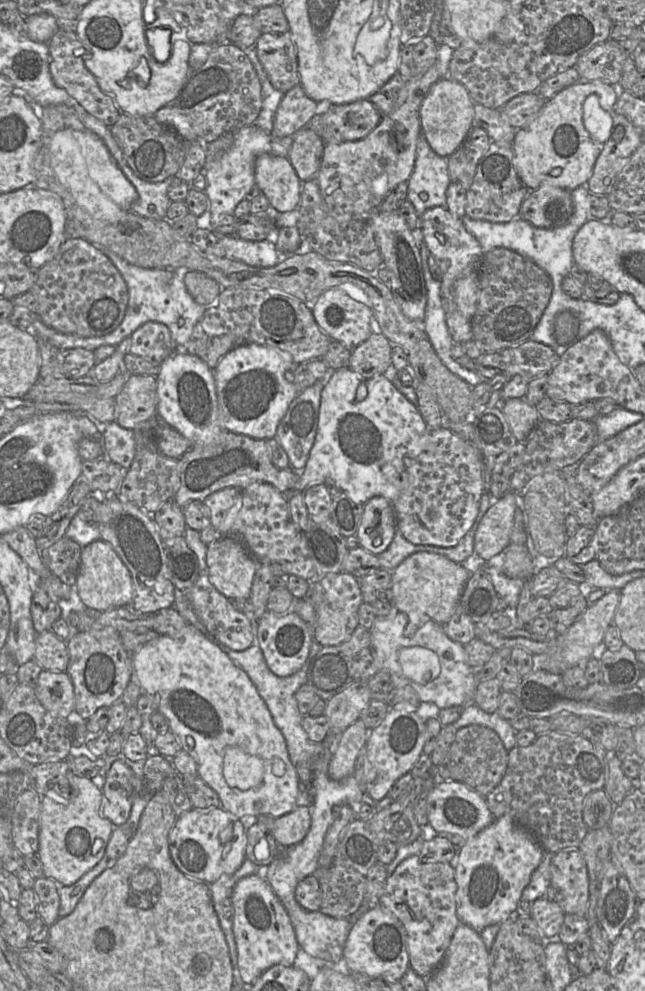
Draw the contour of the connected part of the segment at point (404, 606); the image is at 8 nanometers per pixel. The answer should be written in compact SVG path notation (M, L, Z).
M415 552L392 572L391 594L394 605L399 612L408 616L416 627L428 621L444 625L454 613L465 584L470 576L469 570L460 563L453 562L441 554L432 552Z

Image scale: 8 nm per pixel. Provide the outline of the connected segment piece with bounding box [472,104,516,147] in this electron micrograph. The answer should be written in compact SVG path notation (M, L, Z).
M474 104L472 127L483 128L491 141L503 147L512 147L516 130L503 118L500 109Z

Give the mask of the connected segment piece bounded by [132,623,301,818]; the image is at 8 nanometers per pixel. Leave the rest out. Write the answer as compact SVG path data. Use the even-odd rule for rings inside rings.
M187 623L180 632L174 635L158 636L132 655L132 676L133 680L136 680L139 684L142 692L158 695L159 704L157 710L168 720L169 729L179 740L182 749L188 753L190 752L190 755L194 758L198 776L218 794L222 808L241 818L243 816L258 817L260 815L279 817L295 810L299 806L299 801L301 800L301 782L297 769L290 760L283 734L275 725L270 711L248 675L230 659L228 654L223 650L223 646L219 645L207 633L202 633L193 625ZM187 737L191 737L194 740L194 748L192 750L187 744Z

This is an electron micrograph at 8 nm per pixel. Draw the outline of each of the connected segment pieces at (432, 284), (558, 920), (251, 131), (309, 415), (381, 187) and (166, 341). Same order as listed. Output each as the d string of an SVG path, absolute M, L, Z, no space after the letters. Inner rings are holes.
M419 218L418 226L415 228L413 236L420 251L422 269L427 287L427 305L421 326L443 364L451 372L474 387L483 381L482 377L476 371L462 367L451 354L454 341L446 324L446 307L443 304L441 296L441 284L439 280L433 278L429 271L428 258L431 253L424 240L419 225Z
M547 897L532 903L530 916L536 922L544 941L559 941L558 934L564 921L562 908Z
M255 124L242 127L231 133L232 143L220 156L214 156L206 151L204 166L207 179L206 194L209 198L209 216L206 227L216 232L222 215L232 214L236 206L245 199L246 194L256 183L255 162L259 155L267 153L274 156L288 157L292 136L277 138L267 133Z
M326 379L318 380L300 392L277 427L275 438L285 450L290 467L298 474L305 467L315 442L325 382Z
M433 64L425 73L405 81L393 110L363 139L324 144L320 168L316 174L322 198L339 214L371 215L399 183L408 181L421 135L420 108L432 85L439 80Z
M150 321L140 326L131 335L128 353L161 366L162 362L178 348L166 325Z

